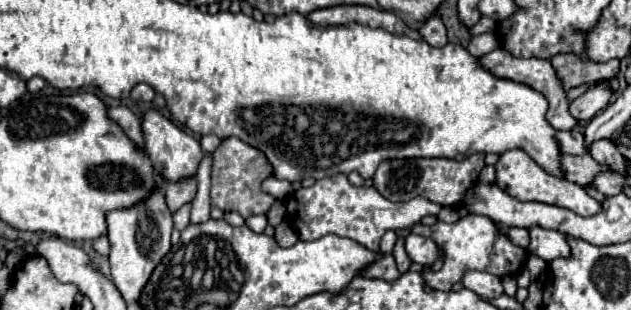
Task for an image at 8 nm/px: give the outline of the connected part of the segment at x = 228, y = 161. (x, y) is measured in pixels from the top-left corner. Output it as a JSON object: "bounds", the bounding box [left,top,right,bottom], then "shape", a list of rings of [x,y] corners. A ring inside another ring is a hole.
{"bounds":[210,138,274,218],"shape":[[[226,138],[212,152],[212,174],[210,176],[212,176],[212,188],[210,188],[212,206],[218,206],[224,212],[236,210],[238,214],[248,218],[254,214],[266,214],[268,208],[274,204],[274,198],[260,190],[262,180],[272,176],[270,164],[266,162],[260,150],[252,148],[240,138]]]}

